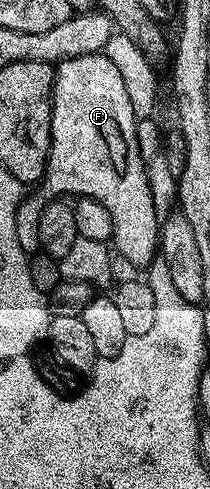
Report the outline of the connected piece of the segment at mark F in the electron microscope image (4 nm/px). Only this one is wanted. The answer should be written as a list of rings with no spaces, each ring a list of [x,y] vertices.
[[[104,52],[67,57],[55,65],[55,86],[51,92],[51,146],[47,156],[47,171],[43,174],[39,187],[43,189],[36,191],[36,198],[24,196],[17,205],[20,214],[31,214],[31,226],[28,229],[26,226],[25,229],[24,246],[29,257],[40,252],[41,203],[67,195],[63,193],[75,193],[79,197],[97,199],[97,203],[105,203],[105,207],[109,207],[109,215],[113,215],[114,248],[117,253],[119,248],[120,255],[129,264],[147,265],[154,257],[156,260],[161,216],[155,210],[155,197],[151,194],[151,181],[147,178],[148,166],[137,147],[135,123],[133,106],[128,92],[125,91],[124,80],[121,79],[116,64]]]

